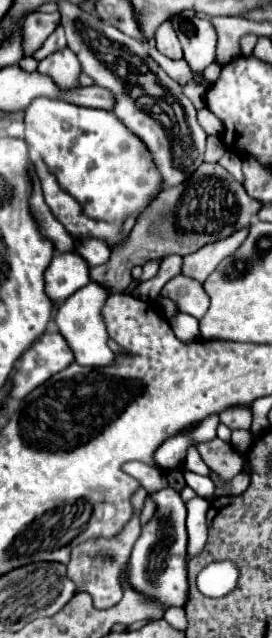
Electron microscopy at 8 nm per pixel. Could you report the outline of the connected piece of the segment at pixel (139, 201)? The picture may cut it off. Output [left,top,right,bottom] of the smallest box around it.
[24,98,162,222]

